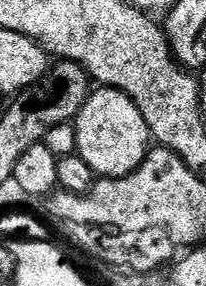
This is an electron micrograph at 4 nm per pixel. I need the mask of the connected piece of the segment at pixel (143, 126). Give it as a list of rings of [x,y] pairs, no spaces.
[[[99,86],[88,96],[74,121],[77,154],[103,178],[118,178],[139,168],[153,144],[151,130],[141,110],[124,92]]]

